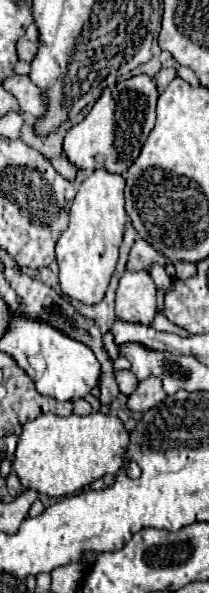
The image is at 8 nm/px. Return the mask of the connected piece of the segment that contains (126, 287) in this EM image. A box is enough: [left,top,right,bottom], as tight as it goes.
[116,272,156,326]

